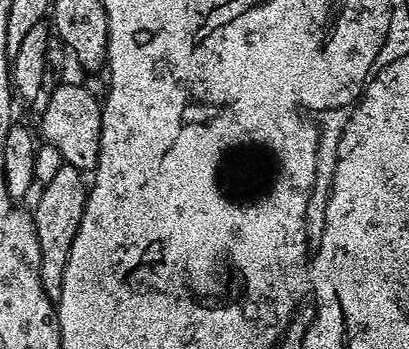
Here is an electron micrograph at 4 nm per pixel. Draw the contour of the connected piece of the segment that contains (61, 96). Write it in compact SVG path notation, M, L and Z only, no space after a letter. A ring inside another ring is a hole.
M59 86L51 95L48 93L47 107L43 110L43 138L48 147L60 153L62 161L68 166L77 168L80 172L94 171L99 163L99 136L101 134L101 120L103 107L100 99L94 98L83 86Z

